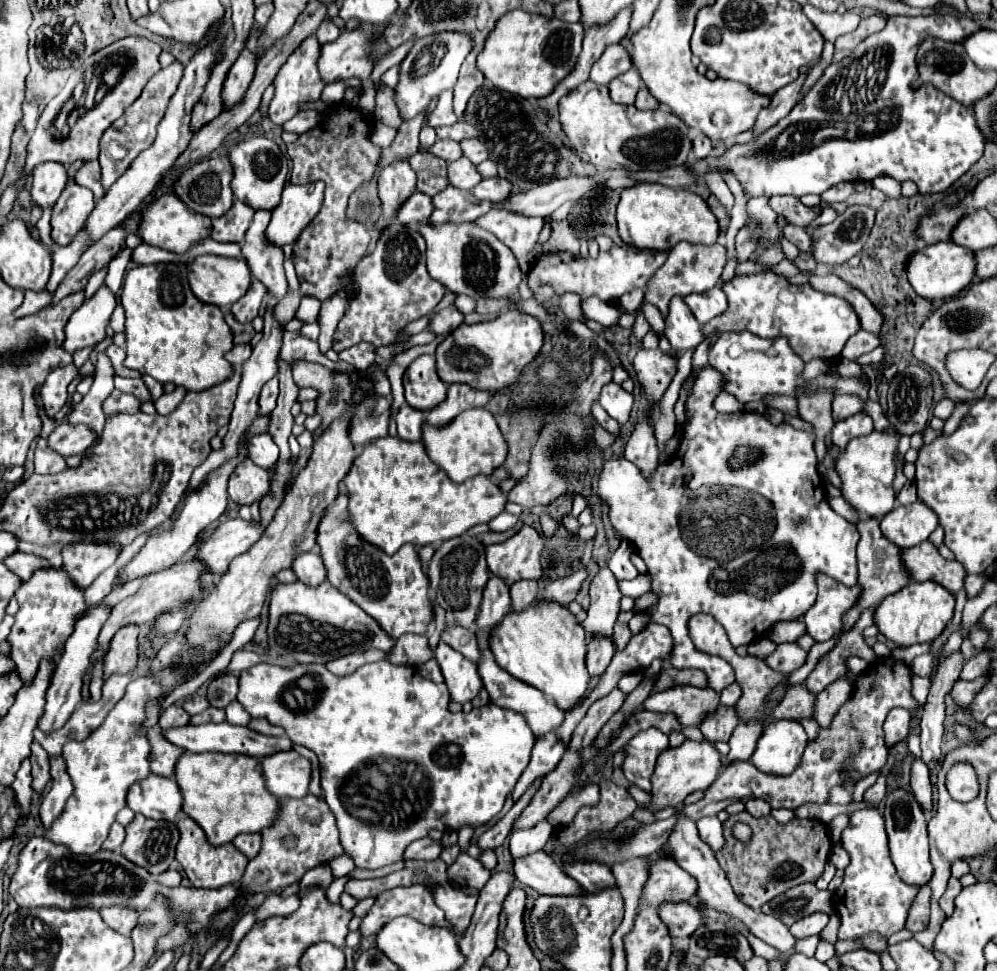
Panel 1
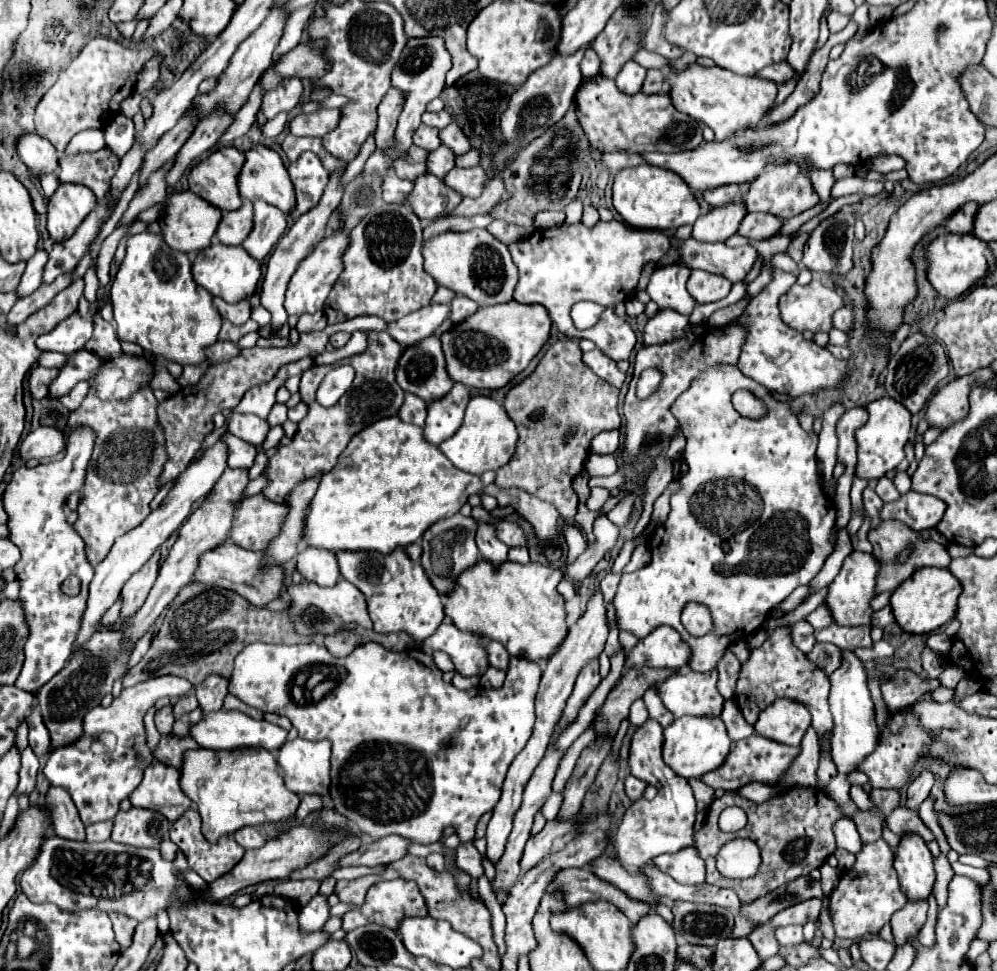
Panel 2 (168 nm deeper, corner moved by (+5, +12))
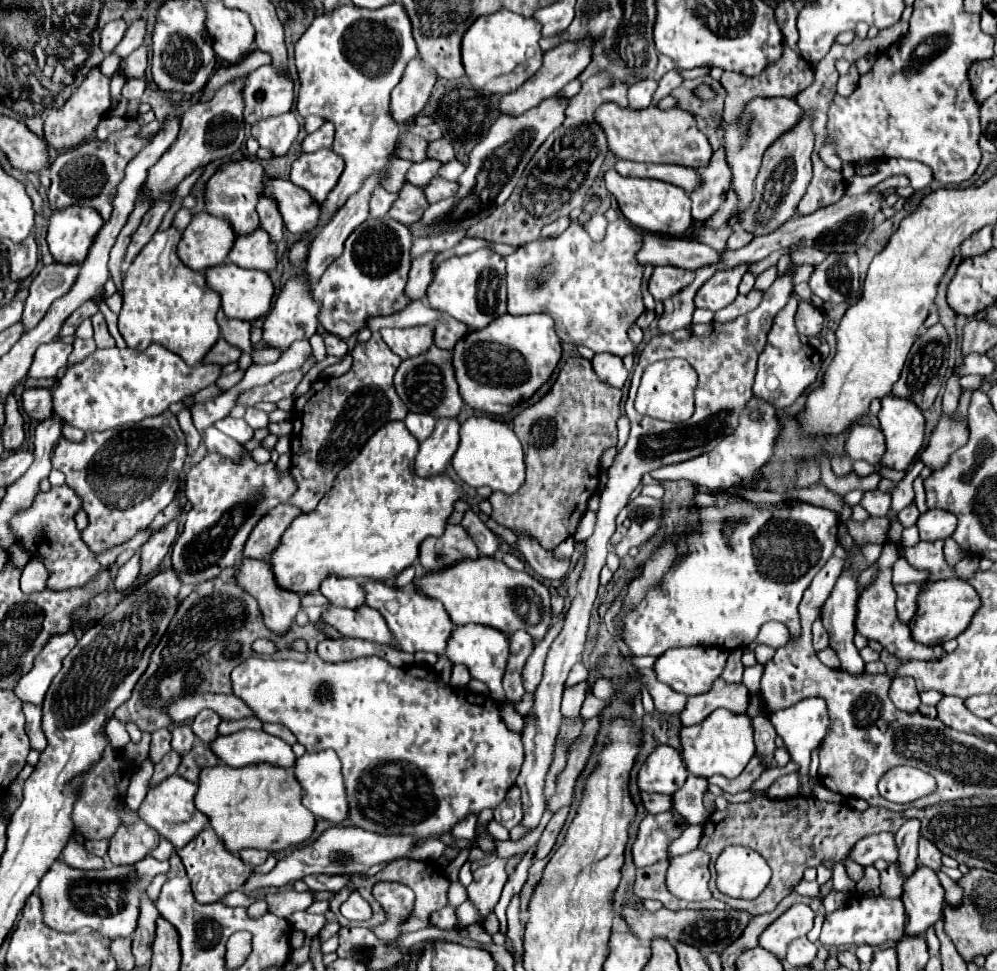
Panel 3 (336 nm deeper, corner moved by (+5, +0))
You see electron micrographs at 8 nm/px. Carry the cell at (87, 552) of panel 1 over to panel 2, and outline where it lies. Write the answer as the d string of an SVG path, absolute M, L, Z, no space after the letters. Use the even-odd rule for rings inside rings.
M93 389L83 399L81 407L69 415L67 425L87 425L97 433L95 449L89 461L83 499L77 509L75 529L85 541L87 561L97 567L113 547L113 541L135 529L147 515L149 503L159 493L157 477L165 463L165 439L155 415L157 399L151 389L133 393L129 401L101 401Z

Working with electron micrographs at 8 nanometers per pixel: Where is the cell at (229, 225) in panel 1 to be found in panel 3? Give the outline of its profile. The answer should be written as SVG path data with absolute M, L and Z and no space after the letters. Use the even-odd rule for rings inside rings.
M259 227L249 235L237 235L229 259L243 269L271 271L277 267L277 245L273 245L269 235Z

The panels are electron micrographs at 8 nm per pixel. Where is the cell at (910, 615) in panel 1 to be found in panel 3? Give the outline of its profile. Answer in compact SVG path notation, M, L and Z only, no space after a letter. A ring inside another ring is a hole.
M949 579L949 581L937 581L929 583L923 587L923 593L919 597L919 607L917 607L917 619L909 623L911 635L917 643L923 645L941 645L949 639L959 637L967 627L969 621L973 619L973 613L981 607L981 599L977 597L977 591L961 579Z

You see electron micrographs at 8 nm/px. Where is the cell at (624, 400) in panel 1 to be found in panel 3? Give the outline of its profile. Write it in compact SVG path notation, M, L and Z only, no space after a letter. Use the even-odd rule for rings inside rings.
M597 353L593 357L593 369L597 373L597 377L617 389L621 389L627 381L627 369L623 367L623 361L613 355L613 353Z

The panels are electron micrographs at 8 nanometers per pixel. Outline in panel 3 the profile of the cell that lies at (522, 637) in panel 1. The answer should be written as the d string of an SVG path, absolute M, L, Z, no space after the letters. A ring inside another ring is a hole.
M465 557L465 561L457 561L457 565L449 565L449 569L439 569L437 573L425 573L421 579L413 579L413 587L425 597L441 601L455 625L479 623L507 635L523 629L539 641L545 637L551 623L549 589L525 571L519 573L509 569L501 557L477 557L473 561Z

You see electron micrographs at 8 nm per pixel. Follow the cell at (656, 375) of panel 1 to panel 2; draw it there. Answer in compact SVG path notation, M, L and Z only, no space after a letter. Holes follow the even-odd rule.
M671 309L659 311L645 325L643 345L663 345L665 341L681 339L685 335L685 327L689 327L689 317L683 317Z

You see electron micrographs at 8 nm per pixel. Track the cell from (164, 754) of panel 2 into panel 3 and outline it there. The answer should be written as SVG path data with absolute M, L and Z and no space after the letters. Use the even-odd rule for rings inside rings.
M195 741L193 749L183 757L183 761L181 761L177 773L179 773L181 777L185 777L187 781L197 783L201 769L205 769L205 767L215 767L217 763L219 763L219 759L215 757L215 753L213 753L205 743Z

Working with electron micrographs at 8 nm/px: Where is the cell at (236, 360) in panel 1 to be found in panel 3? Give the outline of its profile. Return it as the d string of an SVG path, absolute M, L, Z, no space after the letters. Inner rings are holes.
M149 345L145 351L129 347L95 349L85 361L71 365L53 385L53 413L85 433L107 431L119 425L139 423L145 417L161 415L171 403L193 397L197 391L215 383L219 373L221 369L217 365L189 367L163 345Z

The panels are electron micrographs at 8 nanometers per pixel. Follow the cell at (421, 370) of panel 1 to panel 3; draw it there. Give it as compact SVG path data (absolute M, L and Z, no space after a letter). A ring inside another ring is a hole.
M435 345L421 353L419 357L401 361L397 373L395 373L395 389L401 401L407 405L413 413L429 413L431 417L449 417L455 419L459 411L463 409L465 401L459 395L455 373L453 373L453 357L445 349L437 349Z

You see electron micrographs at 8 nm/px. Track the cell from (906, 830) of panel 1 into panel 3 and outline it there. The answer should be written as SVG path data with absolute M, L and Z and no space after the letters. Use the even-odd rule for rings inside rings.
M919 867L903 885L905 903L905 935L925 935L941 917L945 907L945 891L933 869Z

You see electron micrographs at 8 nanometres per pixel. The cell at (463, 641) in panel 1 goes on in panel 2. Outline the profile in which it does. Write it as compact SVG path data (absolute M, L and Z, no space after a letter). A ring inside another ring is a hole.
M489 641L487 645L485 645L485 651L487 651L487 659L489 659L489 663L491 665L495 665L495 667L509 667L509 653L507 653L507 649L501 645L501 643L497 643L497 641Z

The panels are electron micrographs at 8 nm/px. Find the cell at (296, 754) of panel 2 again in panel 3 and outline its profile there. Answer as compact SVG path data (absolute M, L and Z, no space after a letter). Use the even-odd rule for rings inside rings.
M319 751L319 753L305 753L295 761L293 767L301 787L303 787L303 805L319 819L327 819L333 823L341 823L349 817L349 801L345 793L341 761L335 751Z

